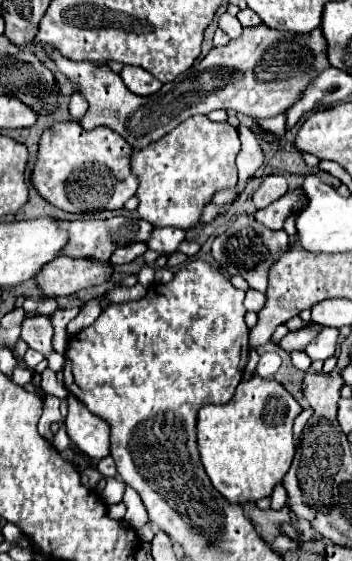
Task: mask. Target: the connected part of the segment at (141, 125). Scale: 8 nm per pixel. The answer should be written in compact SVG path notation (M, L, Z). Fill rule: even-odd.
M261 23L257 27L245 27L243 35L233 39L229 45L213 47L201 63L181 73L175 81L165 83L157 95L139 97L133 95L121 77L109 67L99 69L93 63L77 63L57 55L57 51L47 45L39 47L53 57L59 71L81 87L81 95L89 101L89 109L79 119L79 125L83 129L109 127L139 149L159 141L187 117L207 115L215 109L235 109L251 117L279 115L299 99L305 85L313 81L321 69L329 67L325 37L319 29L297 35L289 31L275 31Z

